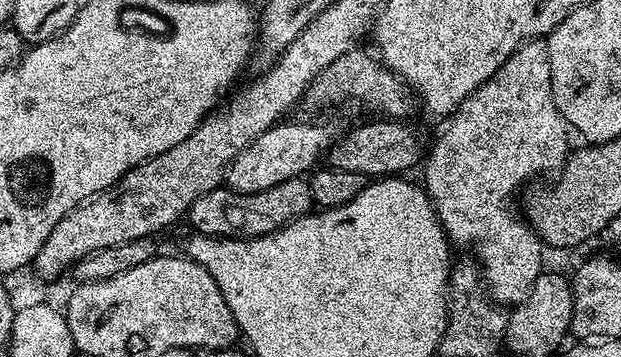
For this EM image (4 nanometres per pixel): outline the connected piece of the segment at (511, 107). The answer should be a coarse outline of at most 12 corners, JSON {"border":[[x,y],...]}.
{"border":[[546,45],[450,115],[422,185],[490,297],[521,306],[545,243],[506,210],[569,127]]}

